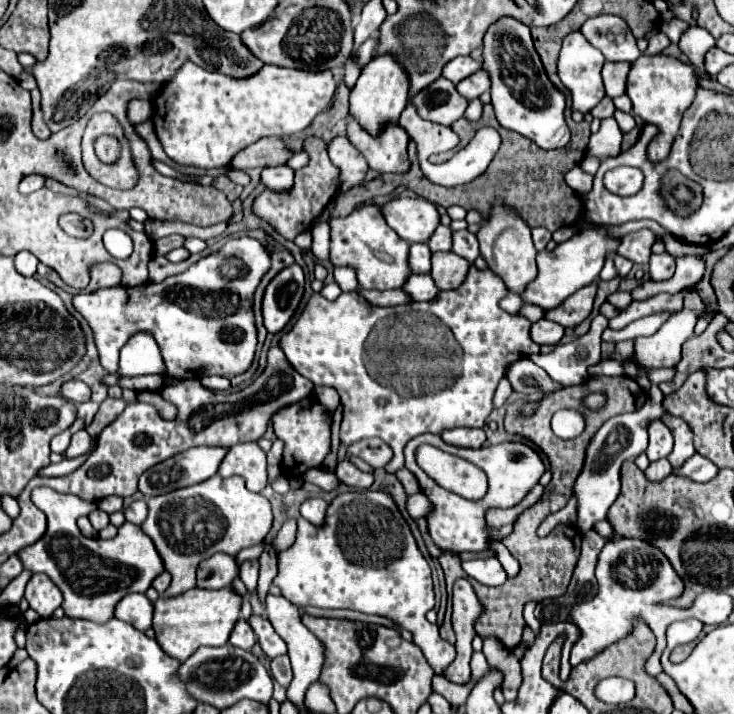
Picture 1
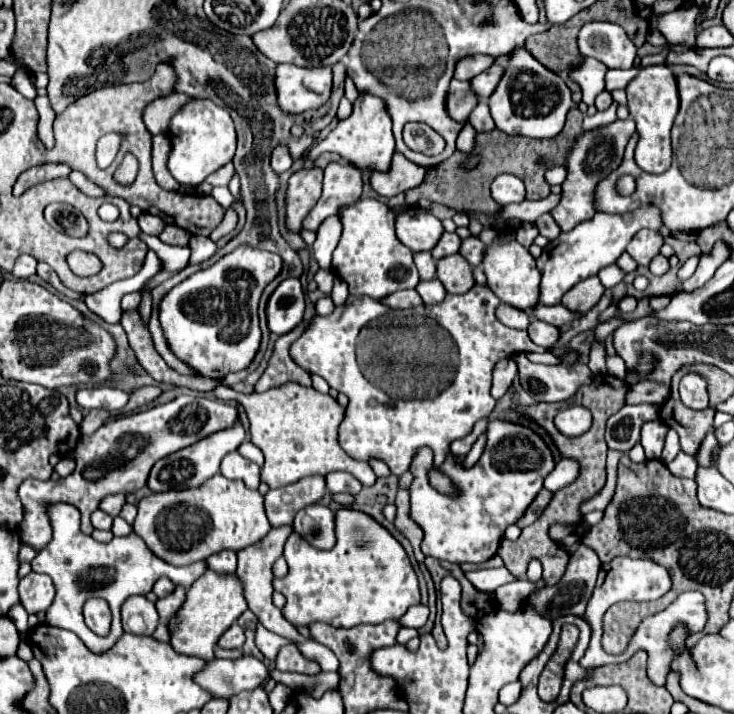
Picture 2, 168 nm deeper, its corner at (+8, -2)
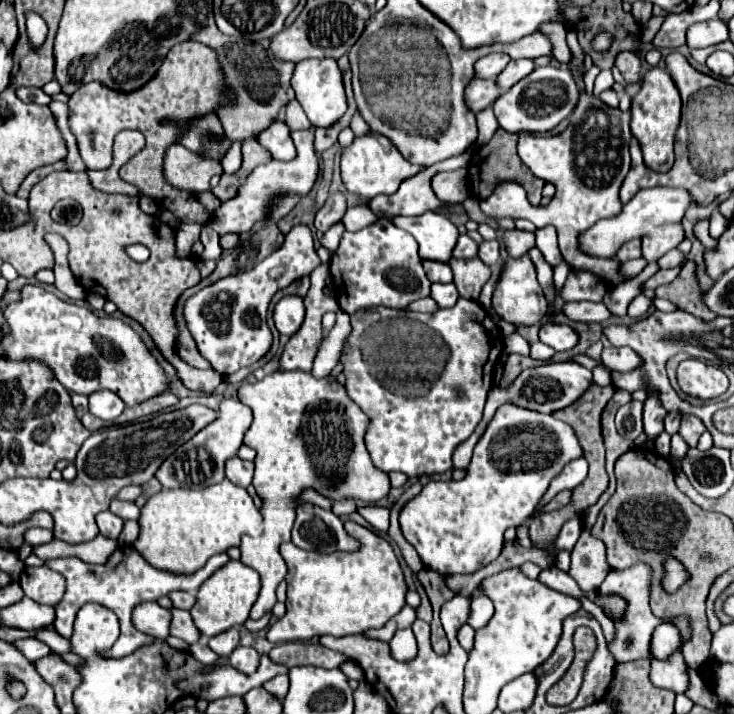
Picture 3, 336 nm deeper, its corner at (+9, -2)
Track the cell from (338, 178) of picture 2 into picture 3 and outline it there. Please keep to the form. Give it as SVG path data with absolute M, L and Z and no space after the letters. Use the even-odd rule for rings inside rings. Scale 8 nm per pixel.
M330 192L330 196L326 198L324 206L316 212L316 218L314 218L314 226L318 232L324 232L328 230L332 224L340 222L344 212L346 212L348 204L346 204L346 196L342 192Z

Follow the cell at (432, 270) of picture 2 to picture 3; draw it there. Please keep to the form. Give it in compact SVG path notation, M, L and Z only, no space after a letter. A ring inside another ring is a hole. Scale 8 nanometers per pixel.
M422 260L422 266L424 266L430 282L452 282L452 270L446 262Z

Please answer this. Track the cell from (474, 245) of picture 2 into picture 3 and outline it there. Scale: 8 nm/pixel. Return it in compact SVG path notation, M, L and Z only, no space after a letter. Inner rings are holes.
M484 240L482 244L478 244L478 258L486 264L486 266L494 266L500 262L500 242L498 240Z

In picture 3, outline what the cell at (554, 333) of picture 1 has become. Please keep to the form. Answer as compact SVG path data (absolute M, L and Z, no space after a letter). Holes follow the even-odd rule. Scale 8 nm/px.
M544 324L538 332L540 342L548 344L554 350L570 350L578 342L578 334L568 324Z

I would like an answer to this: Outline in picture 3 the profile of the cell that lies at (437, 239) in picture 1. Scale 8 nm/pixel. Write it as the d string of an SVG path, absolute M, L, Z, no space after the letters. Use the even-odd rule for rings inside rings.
M460 236L452 250L452 256L454 258L474 258L476 252L478 252L478 244L468 236Z

